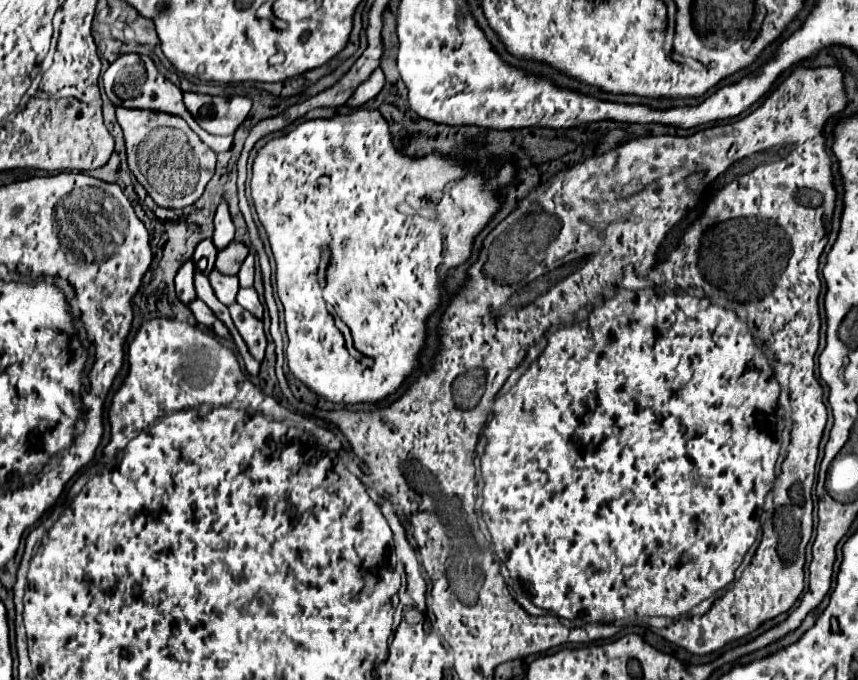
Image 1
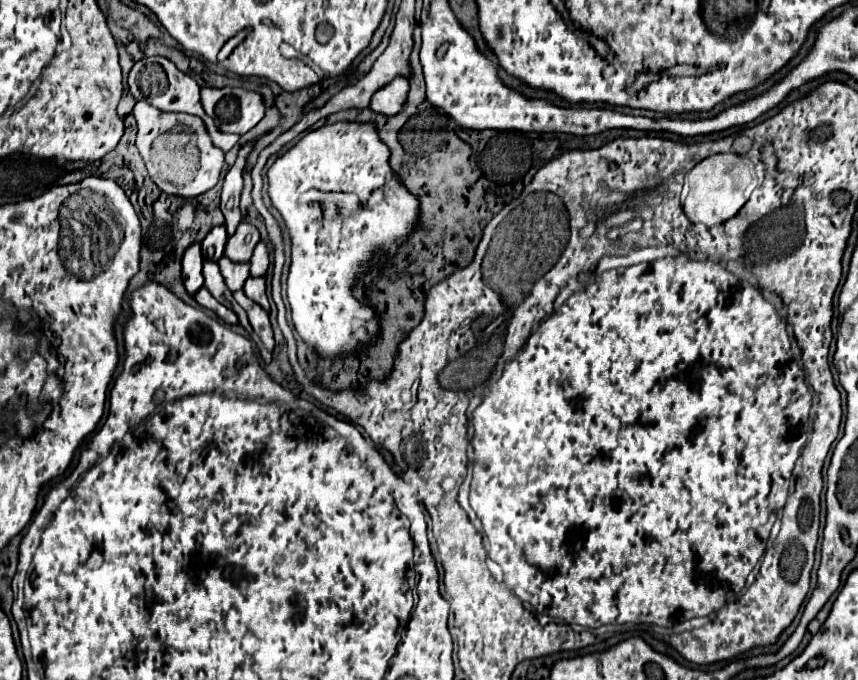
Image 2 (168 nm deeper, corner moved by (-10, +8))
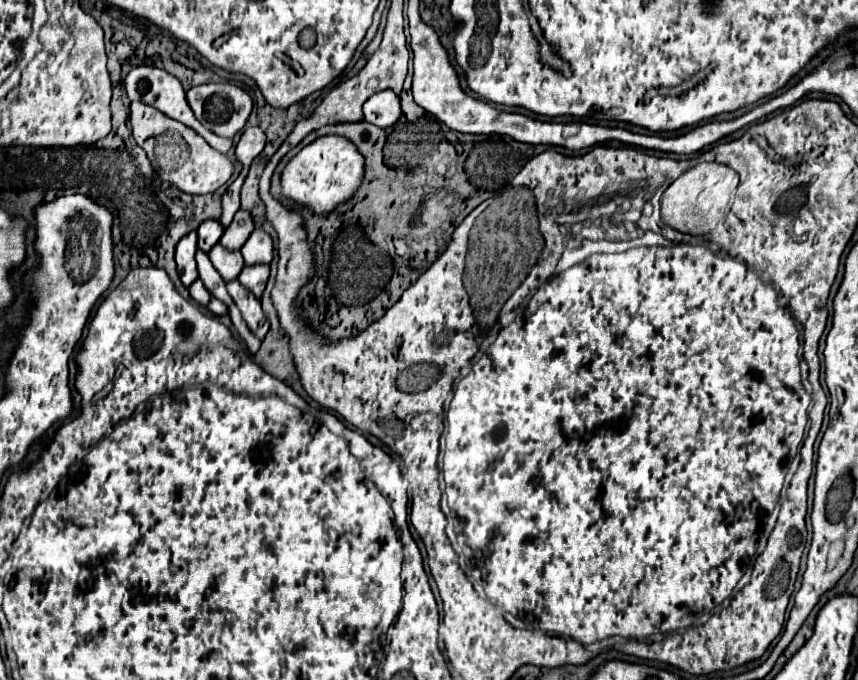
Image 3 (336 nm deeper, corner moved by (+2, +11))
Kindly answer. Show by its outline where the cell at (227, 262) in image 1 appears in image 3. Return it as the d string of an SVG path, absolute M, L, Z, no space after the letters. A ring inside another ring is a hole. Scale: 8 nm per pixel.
M240 209L234 215L230 227L224 231L224 235L220 239L220 245L226 247L228 251L240 251L252 231L254 231L254 223L252 223L250 213L244 211L244 209Z

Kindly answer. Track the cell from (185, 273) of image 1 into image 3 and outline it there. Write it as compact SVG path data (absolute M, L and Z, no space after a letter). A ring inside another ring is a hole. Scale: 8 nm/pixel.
M194 231L188 233L186 237L182 237L176 247L176 265L178 265L178 275L184 283L184 287L190 287L198 279L196 261L194 261L196 249L198 249L198 235Z

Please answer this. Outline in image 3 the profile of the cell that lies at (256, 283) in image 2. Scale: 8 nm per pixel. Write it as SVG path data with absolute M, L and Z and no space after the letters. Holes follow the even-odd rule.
M256 265L256 267L244 267L242 273L238 275L238 281L256 297L260 299L264 287L266 287L266 281L268 281L268 265Z

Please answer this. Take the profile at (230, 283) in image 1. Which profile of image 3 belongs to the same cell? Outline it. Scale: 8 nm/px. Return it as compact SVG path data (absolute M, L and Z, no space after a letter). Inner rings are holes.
M216 245L216 247L208 253L208 257L210 257L212 265L216 267L216 271L222 275L222 279L224 279L226 283L228 283L228 281L234 281L234 279L240 275L240 271L242 271L240 263L244 263L244 259L242 259L242 255L240 255L238 251L228 251L228 249L224 249L222 245Z

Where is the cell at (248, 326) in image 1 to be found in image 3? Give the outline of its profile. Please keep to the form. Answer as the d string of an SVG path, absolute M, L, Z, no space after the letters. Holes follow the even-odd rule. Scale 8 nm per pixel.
M230 281L230 283L226 285L226 289L228 289L230 297L234 299L236 307L240 309L240 313L242 313L242 317L244 317L248 329L250 329L258 339L264 339L264 335L268 333L270 323L268 323L268 319L264 317L264 313L262 313L262 309L260 309L260 301L256 301L256 297L254 297L248 289L240 287L238 281Z

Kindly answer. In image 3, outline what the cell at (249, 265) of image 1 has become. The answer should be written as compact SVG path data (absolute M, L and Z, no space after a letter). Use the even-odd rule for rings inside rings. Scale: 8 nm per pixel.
M256 229L242 247L242 257L246 265L268 265L272 261L272 239L262 229Z

